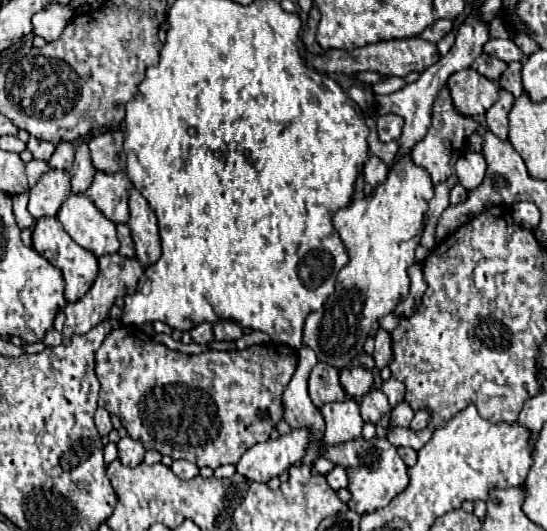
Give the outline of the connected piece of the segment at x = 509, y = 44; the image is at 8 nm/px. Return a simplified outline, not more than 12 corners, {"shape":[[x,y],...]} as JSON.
{"shape":[[490,39],[484,53],[504,63],[522,61],[512,39]]}

